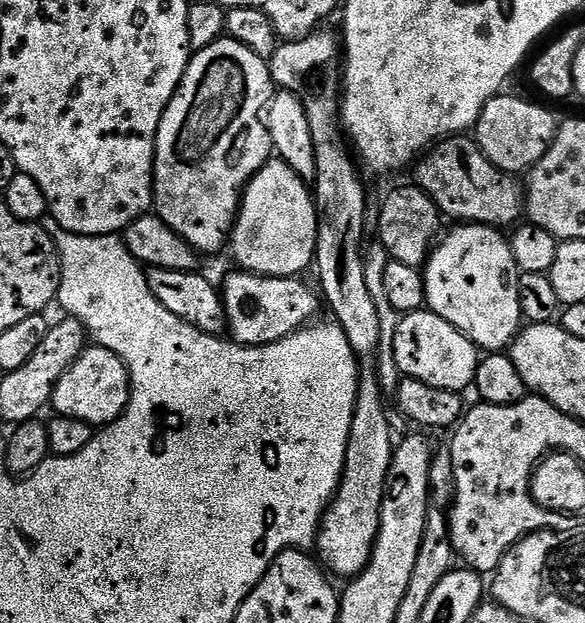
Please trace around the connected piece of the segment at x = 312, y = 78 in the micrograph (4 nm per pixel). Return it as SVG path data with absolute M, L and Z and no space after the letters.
M317 29L304 39L281 42L270 60L270 70L273 84L299 95L304 100L306 117L310 117L310 133L314 133L316 154L314 198L316 217L320 220L314 271L320 274L319 290L332 310L331 318L346 333L346 341L350 341L350 349L354 349L360 365L360 384L350 425L344 472L336 496L320 521L318 536L319 562L333 576L355 577L366 569L372 556L372 546L378 537L384 484L388 481L388 470L392 464L394 438L392 423L384 408L384 391L376 376L376 354L380 351L380 338L384 335L384 323L380 320L381 304L378 299L376 304L368 288L368 271L364 268L364 234L370 196L364 192L364 183L360 180L361 168L350 150L340 117L342 39L337 32L335 35L324 30Z

